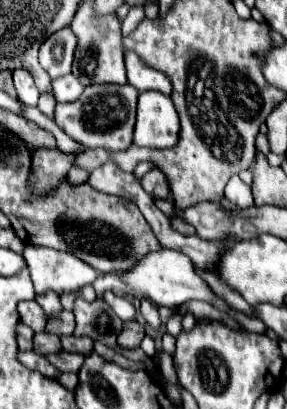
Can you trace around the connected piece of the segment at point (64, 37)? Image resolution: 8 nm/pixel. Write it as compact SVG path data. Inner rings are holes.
M68 27L56 31L56 35L50 35L42 43L40 65L50 75L52 81L70 73L74 49L76 49L76 35L72 35L72 31L68 31Z

